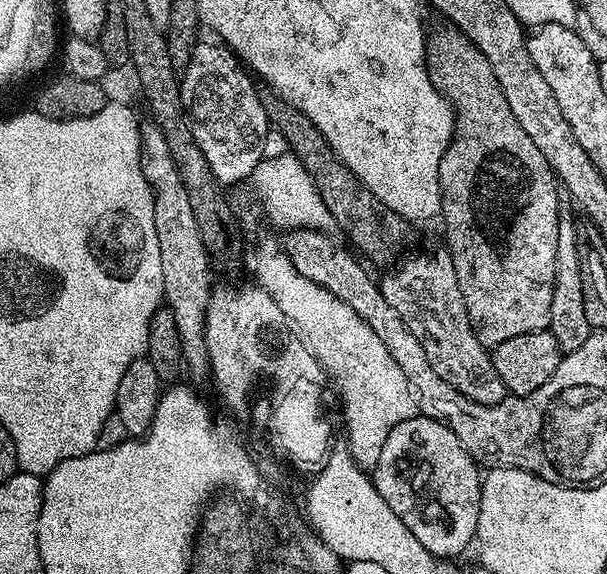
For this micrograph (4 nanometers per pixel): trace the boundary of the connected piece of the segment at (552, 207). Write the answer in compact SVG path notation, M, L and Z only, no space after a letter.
M454 26L442 27L427 36L427 73L433 86L449 101L452 110L455 111L455 129L439 167L439 189L443 203L441 221L443 220L443 228L447 231L445 247L451 253L453 270L457 274L457 282L461 286L461 298L465 302L465 310L469 314L473 334L477 338L477 342L481 342L483 348L490 350L496 348L501 342L506 342L509 338L517 338L521 334L545 332L551 327L549 306L553 306L553 286L557 270L557 226L559 225L561 207L561 201L559 201L561 188L557 183L555 171L551 169L545 154L541 154L541 150L537 150L533 138L529 138L529 134L525 134L525 129L518 124L505 94L501 94L501 82L497 82L497 74L493 74L493 66L489 66L485 54L481 54L481 50L477 50L474 42L458 28Z

